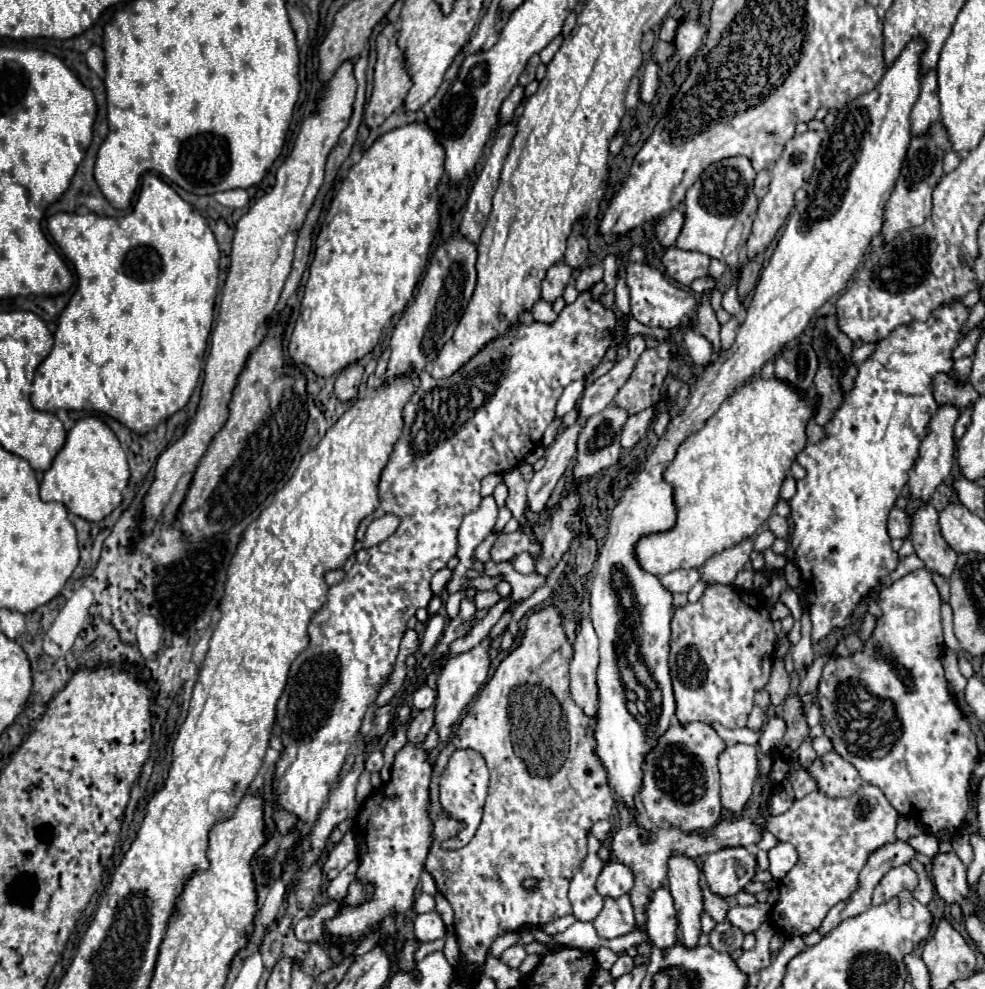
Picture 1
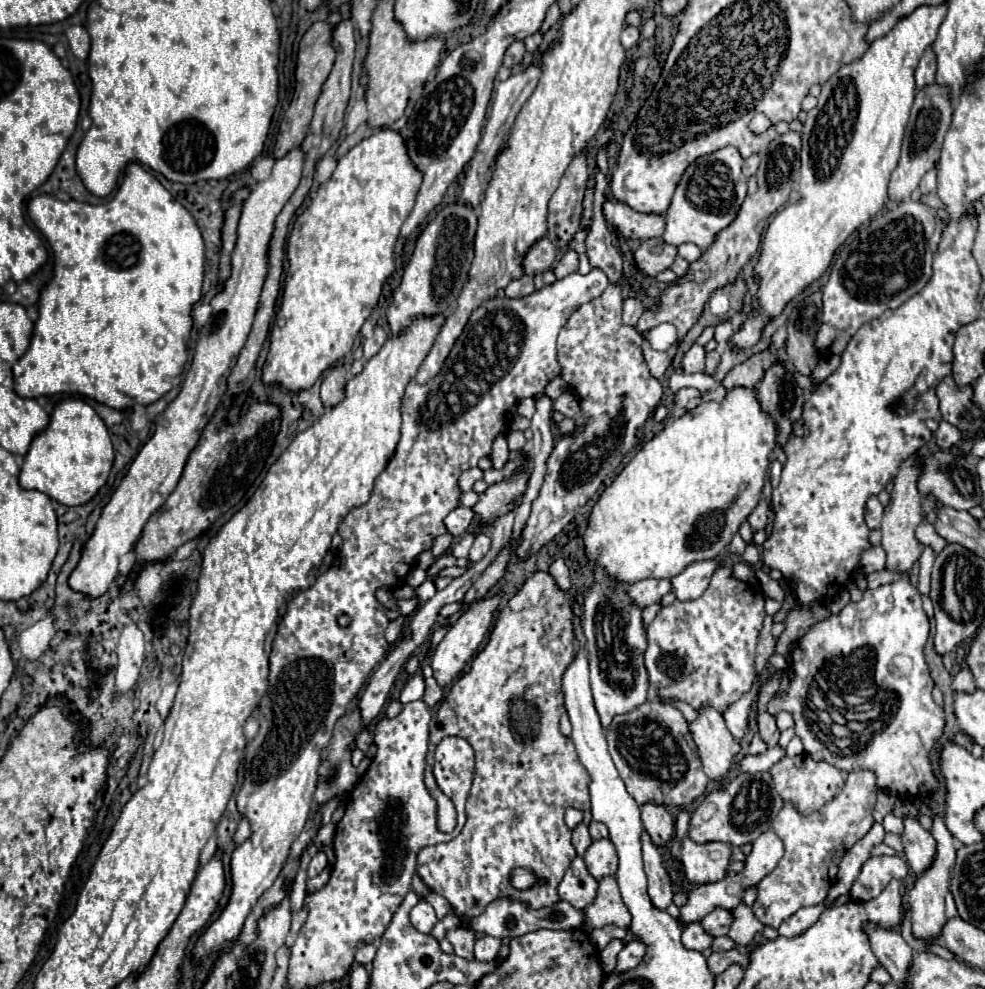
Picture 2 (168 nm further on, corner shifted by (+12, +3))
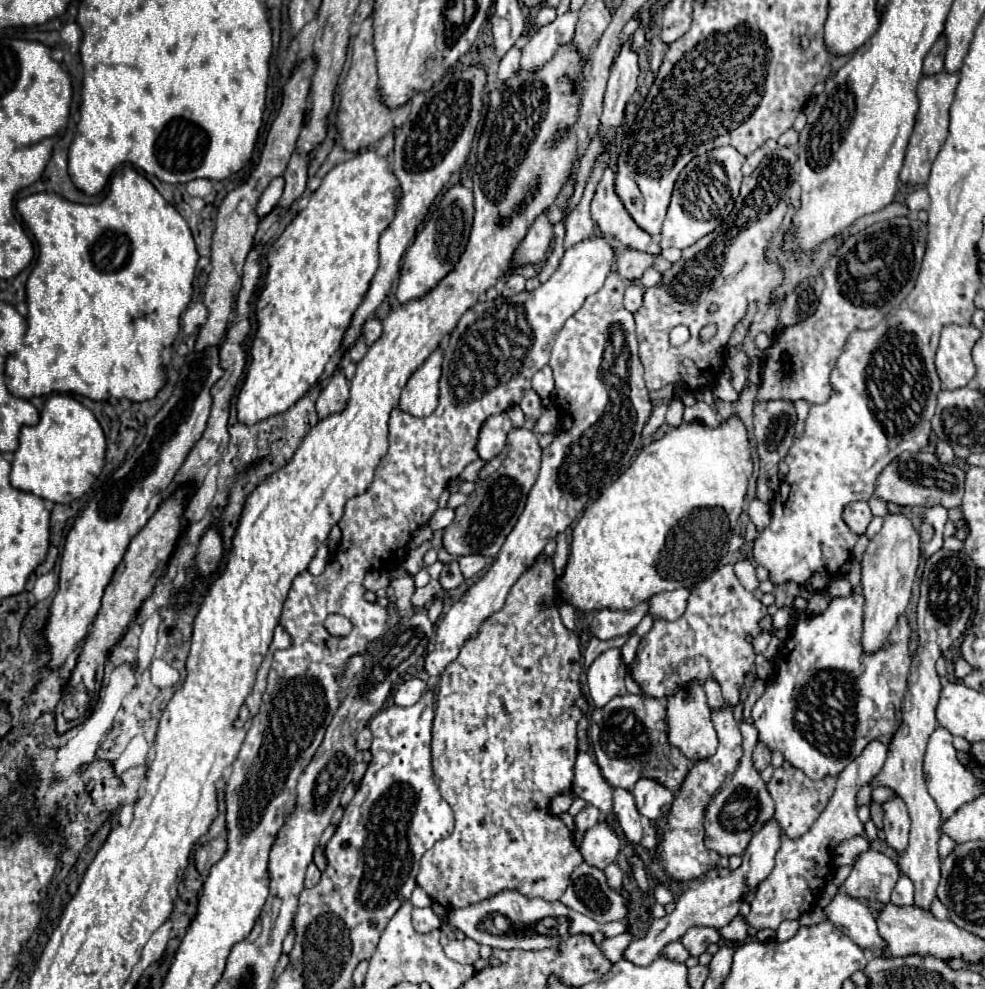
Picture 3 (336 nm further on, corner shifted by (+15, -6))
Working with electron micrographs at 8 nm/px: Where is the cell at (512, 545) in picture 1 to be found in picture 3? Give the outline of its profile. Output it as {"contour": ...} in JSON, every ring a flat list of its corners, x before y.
{"contour":[[463,555,459,559,459,565,461,565,463,575,469,579,469,577,477,575,487,565,487,559,483,555]]}

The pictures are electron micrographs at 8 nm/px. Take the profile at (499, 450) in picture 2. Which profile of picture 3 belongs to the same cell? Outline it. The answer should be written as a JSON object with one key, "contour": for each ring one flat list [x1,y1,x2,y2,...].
{"contour":[[507,413,489,417,489,421,485,421,485,425,481,427,481,433,479,433,479,443,477,443,479,457,483,461,495,459,503,451,511,429,513,429,513,423,507,417]]}

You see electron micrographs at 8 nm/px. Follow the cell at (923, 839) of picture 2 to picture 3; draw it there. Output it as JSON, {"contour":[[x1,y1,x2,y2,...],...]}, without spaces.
{"contour":[[895,797,893,801,883,803,883,809,885,809,885,819,883,819,885,841,889,847,903,853,909,845,909,827,911,827,905,803,899,797]]}

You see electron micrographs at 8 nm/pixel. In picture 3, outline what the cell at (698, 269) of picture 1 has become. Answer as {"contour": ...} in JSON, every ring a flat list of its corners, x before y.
{"contour":[[627,249,627,251,623,251,617,257,617,273,623,279,639,281,641,275,647,269,653,267,653,261,655,261,655,257,649,255,649,253,641,253,641,251,635,251,635,249]]}

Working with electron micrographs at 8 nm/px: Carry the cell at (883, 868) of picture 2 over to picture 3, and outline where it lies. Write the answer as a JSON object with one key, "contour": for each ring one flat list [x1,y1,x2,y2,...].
{"contour":[[865,851,853,865,851,875,843,883,843,891,853,899,889,903,889,895,899,879,899,867,879,851]]}

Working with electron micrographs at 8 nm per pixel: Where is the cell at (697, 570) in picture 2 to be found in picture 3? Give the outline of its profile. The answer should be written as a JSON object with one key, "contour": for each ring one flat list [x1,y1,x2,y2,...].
{"contour":[[675,589,675,591,665,591,665,593,657,593,649,599,649,613,655,619,667,619,667,621,675,621,683,615,685,607,687,607,687,599,689,599,691,589]]}

